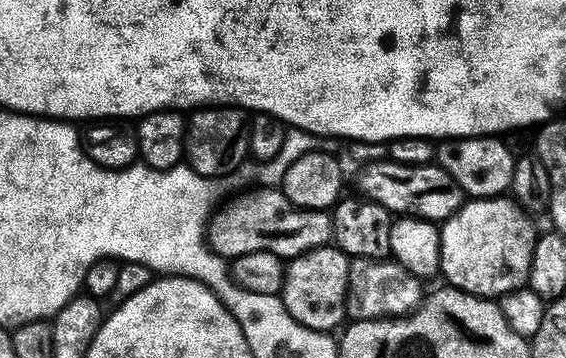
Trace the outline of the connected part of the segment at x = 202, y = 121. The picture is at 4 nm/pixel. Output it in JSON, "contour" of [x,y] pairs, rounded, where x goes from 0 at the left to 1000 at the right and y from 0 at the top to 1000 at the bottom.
{"contour":[[[362,293],[341,307],[329,332],[325,430],[330,464],[380,503],[419,478],[440,441],[442,321],[433,302],[408,293]]]}

